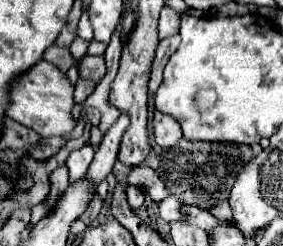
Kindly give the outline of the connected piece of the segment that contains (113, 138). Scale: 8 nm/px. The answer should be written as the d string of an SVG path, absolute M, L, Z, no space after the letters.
M123 112L121 118L117 120L117 124L113 124L111 130L103 136L103 140L101 140L97 152L95 152L95 158L93 158L87 174L85 174L85 178L87 178L89 182L93 182L93 194L95 194L97 186L111 174L111 170L113 170L113 166L115 166L115 162L117 162L121 138L123 138L123 134L127 132L129 124L131 124L131 122L129 122L129 114Z

